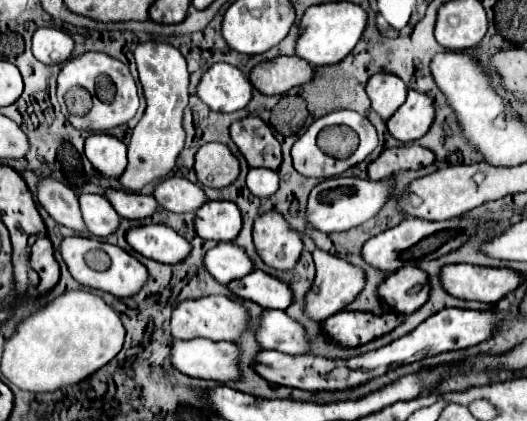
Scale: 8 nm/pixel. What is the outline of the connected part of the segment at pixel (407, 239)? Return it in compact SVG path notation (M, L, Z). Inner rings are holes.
M404 218L396 228L390 228L374 238L370 238L362 246L362 258L368 266L378 268L386 274L396 272L402 268L400 254L420 242L426 236L432 236L442 230L456 230L456 228L474 228L474 222L464 218L444 220L444 222L424 222L420 218Z

